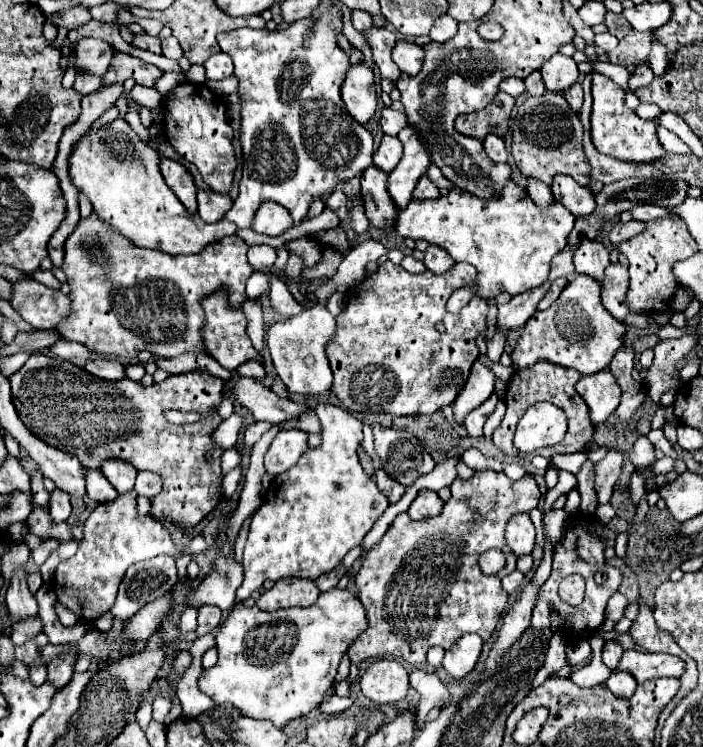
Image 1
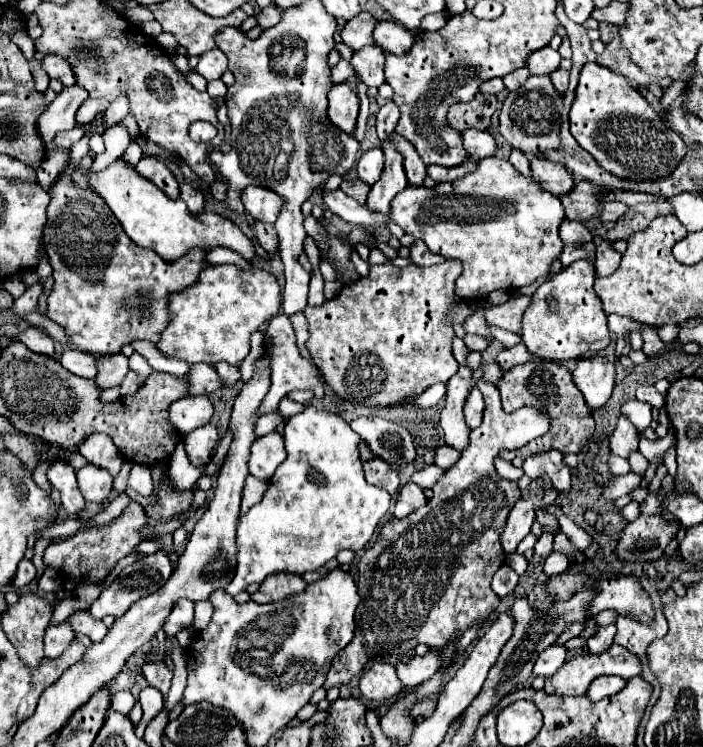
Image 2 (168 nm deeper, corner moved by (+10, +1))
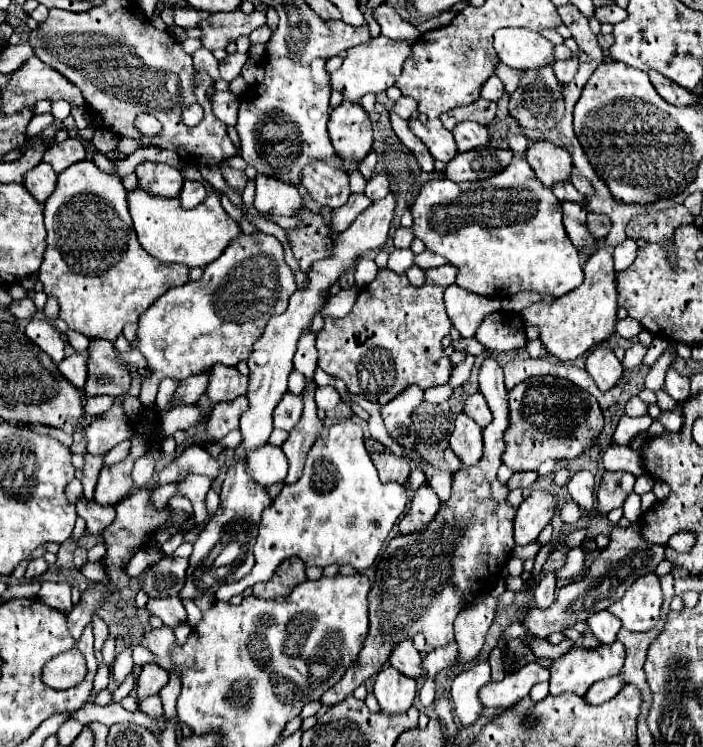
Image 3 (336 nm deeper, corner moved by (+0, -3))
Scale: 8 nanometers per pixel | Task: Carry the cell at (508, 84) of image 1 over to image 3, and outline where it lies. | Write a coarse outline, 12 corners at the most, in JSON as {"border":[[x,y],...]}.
{"border":[[497,76],[481,86],[481,98],[499,100],[505,86]]}

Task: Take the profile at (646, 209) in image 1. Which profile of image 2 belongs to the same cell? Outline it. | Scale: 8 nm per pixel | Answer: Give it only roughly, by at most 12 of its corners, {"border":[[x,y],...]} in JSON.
{"border":[[607,202],[601,208],[603,222],[617,220],[627,204]]}

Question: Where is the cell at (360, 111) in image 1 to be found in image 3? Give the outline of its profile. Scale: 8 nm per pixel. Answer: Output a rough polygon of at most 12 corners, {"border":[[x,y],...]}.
{"border":[[355,102],[331,110],[327,130],[345,172],[373,144],[371,120]]}

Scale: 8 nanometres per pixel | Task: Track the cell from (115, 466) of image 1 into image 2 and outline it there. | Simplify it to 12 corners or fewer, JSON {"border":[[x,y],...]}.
{"border":[[91,434],[79,446],[89,464],[117,476],[125,458],[105,434]]}

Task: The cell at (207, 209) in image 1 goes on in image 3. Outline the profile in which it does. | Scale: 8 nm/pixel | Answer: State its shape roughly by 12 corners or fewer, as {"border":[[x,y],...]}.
{"border":[[185,180],[179,192],[183,208],[195,208],[205,200],[205,184]]}

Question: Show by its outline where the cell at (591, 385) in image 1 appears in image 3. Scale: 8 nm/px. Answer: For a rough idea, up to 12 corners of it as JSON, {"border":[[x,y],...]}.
{"border":[[609,346],[591,350],[585,368],[601,390],[623,376]]}

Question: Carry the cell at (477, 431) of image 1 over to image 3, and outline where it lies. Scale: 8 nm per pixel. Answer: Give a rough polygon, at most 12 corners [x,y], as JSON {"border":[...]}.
{"border":[[483,394],[467,398],[463,412],[481,428],[491,422]]}

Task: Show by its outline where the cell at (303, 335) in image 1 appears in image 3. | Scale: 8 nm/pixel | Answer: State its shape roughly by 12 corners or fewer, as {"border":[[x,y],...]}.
{"border":[[191,474],[183,484],[163,484],[165,502],[181,494],[193,502],[197,526],[207,518],[205,494],[213,480]]}

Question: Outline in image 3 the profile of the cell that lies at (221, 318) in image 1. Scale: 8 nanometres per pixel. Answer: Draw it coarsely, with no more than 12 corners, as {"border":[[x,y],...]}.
{"border":[[241,232],[197,282],[139,318],[151,376],[179,382],[247,360],[285,312],[283,244]]}

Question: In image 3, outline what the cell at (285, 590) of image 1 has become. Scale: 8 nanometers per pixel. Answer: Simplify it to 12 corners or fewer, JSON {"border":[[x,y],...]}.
{"border":[[287,558],[273,578],[253,586],[257,598],[287,596],[305,582],[301,558]]}

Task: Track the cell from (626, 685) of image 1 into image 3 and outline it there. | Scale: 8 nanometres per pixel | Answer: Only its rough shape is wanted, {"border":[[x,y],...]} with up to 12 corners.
{"border":[[621,676],[595,682],[583,696],[587,704],[603,704],[623,688]]}

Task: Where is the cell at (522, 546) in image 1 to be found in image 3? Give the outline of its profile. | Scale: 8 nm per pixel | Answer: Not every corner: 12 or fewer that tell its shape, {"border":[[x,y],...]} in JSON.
{"border":[[535,490],[517,506],[515,544],[537,540],[557,496]]}

